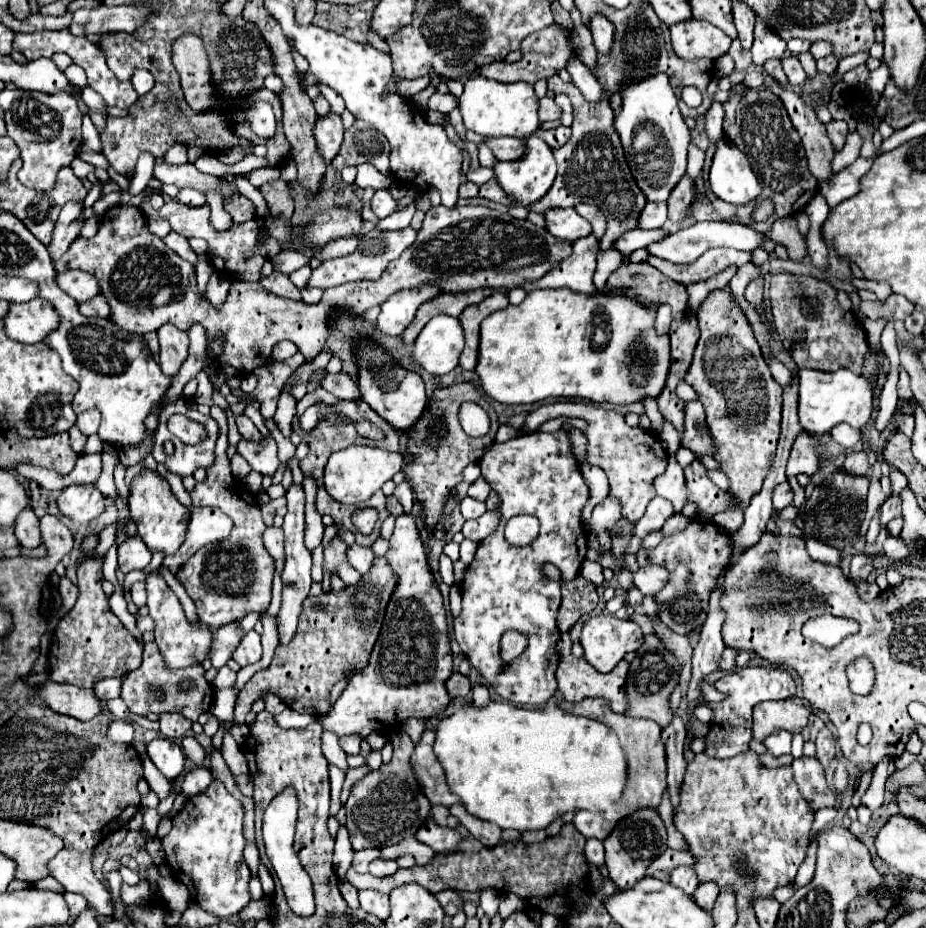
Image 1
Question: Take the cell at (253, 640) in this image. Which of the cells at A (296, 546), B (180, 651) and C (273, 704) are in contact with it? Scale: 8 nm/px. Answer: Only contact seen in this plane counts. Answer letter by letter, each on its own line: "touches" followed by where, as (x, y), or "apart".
A: apart
B: apart
C: apart

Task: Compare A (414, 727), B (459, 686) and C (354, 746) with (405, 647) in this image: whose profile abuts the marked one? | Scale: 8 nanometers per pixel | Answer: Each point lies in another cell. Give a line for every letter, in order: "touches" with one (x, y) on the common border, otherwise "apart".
A: touches (411, 717)
B: touches (446, 687)
C: touches (352, 733)

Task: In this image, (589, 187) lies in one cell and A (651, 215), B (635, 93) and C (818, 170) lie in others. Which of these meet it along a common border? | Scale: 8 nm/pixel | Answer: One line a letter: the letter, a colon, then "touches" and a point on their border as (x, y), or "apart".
A: touches (640, 214)
B: touches (627, 160)
C: apart

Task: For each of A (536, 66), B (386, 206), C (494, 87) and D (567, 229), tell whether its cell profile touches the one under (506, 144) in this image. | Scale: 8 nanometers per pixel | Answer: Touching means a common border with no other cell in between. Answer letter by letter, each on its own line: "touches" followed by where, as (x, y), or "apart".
A: apart
B: apart
C: touches (504, 136)
D: apart

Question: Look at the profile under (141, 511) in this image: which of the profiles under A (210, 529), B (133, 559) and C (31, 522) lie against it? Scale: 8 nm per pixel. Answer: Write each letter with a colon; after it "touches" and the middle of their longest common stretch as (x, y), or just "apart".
A: touches (185, 534)
B: touches (144, 543)
C: apart

